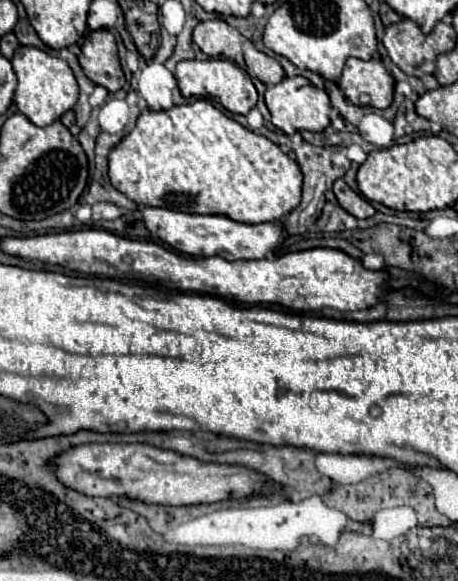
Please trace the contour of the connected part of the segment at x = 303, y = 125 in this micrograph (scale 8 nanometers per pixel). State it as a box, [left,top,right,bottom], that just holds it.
[266,76,330,134]

